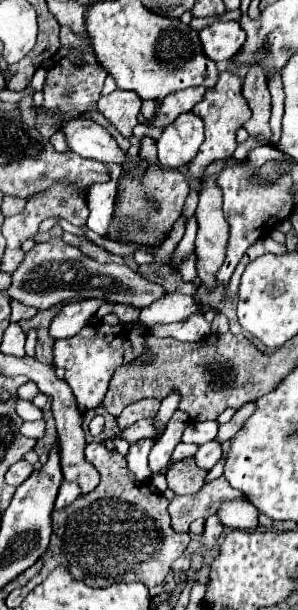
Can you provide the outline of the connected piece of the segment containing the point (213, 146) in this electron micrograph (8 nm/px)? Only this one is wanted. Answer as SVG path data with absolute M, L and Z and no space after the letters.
M229 70L219 74L217 84L213 86L213 90L209 90L205 94L205 98L193 108L193 114L197 114L203 122L205 122L205 142L201 144L197 156L187 164L189 174L193 178L201 178L203 170L207 164L215 162L215 160L223 160L223 158L231 158L235 148L237 148L237 130L245 126L245 122L251 116L251 108L245 100L245 96L241 94L241 78Z

